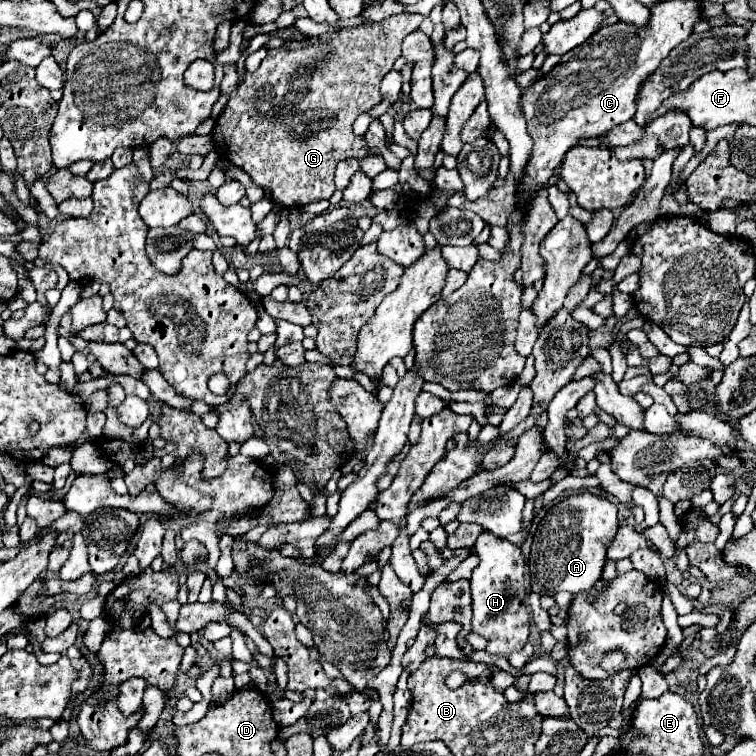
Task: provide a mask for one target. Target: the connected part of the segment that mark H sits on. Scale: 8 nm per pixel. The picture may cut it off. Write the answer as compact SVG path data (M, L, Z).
M483 531L473 545L475 554L481 559L479 567L471 577L473 595L473 633L483 635L489 645L487 651L493 655L511 655L523 649L529 638L529 612L525 605L525 561L519 547L509 541L501 541L489 531Z

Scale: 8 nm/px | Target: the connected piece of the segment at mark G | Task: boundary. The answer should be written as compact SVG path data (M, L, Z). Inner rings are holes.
M399 13L399 15L391 15L389 19L383 19L379 23L373 23L373 25L363 25L363 27L355 27L355 29L341 29L337 33L331 35L331 41L321 41L317 47L313 43L303 43L303 41L293 41L293 43L283 43L279 49L269 49L267 51L267 57L263 59L263 63L259 65L259 69L255 73L245 73L245 79L241 81L241 85L237 85L237 69L235 65L225 65L225 77L223 77L223 83L221 83L221 93L223 95L231 95L227 107L223 109L221 117L215 121L215 131L213 131L213 145L215 145L215 151L221 159L233 163L233 165L239 165L247 175L251 175L251 179L263 187L265 191L271 193L273 201L277 205L283 205L283 207L303 207L303 205L309 205L313 201L321 201L321 199L329 199L337 187L335 187L335 181L333 181L333 175L335 175L335 167L341 159L349 159L349 157L369 157L369 155L377 155L377 153L371 153L369 147L367 147L367 141L363 135L355 135L353 133L353 121L357 119L357 115L361 115L363 111L369 111L371 107L375 107L377 103L381 103L381 91L379 91L379 85L383 81L383 77L393 69L393 63L401 57L401 41L419 29L419 25L423 23L423 15L415 13L415 15L407 15L407 13Z

